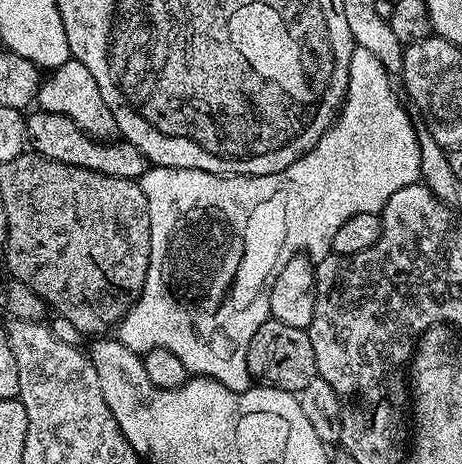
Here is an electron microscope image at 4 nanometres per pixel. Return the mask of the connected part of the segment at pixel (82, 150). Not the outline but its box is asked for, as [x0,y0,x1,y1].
[24,110,146,180]

